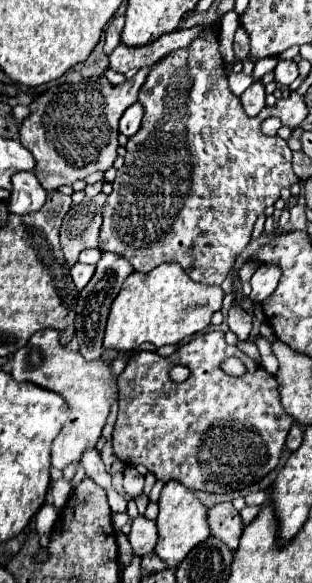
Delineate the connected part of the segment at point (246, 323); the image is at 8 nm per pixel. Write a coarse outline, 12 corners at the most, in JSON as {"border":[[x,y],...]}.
{"border":[[238,304],[228,314],[228,326],[238,340],[248,340],[252,316]]}

